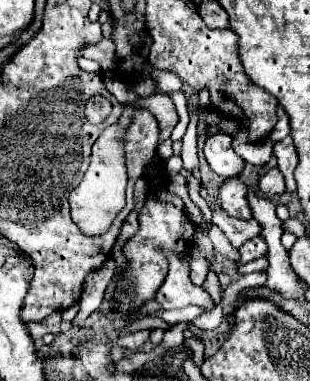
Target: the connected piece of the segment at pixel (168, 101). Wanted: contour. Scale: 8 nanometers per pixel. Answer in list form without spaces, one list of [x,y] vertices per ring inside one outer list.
[[[152,94],[148,98],[138,98],[134,102],[124,104],[128,110],[136,110],[136,108],[144,108],[148,110],[156,120],[158,120],[158,128],[160,128],[160,142],[164,142],[166,138],[170,138],[172,128],[178,124],[178,112],[176,106],[172,102],[172,98],[168,94]]]

